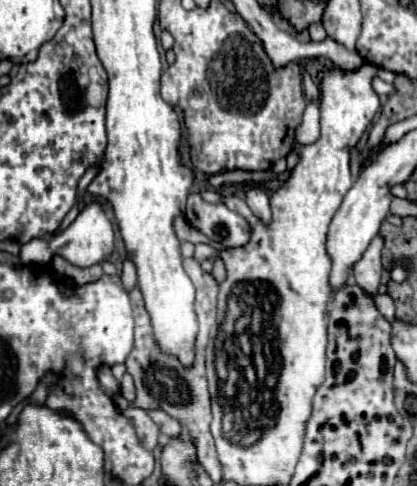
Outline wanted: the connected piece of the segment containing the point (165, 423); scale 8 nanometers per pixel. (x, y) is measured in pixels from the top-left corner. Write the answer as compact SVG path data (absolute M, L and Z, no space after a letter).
M149 411L151 419L159 425L161 433L167 435L169 439L175 439L175 437L183 437L183 427L179 425L179 421L171 419L165 411Z

